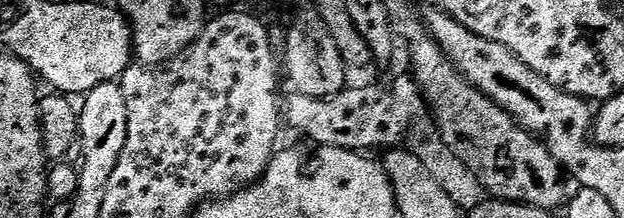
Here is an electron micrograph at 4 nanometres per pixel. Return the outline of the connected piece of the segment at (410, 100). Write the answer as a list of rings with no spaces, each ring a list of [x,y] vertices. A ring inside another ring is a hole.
[[[399,75],[391,78],[390,87],[354,87],[347,86],[339,95],[333,95],[327,99],[320,97],[304,97],[297,93],[290,93],[284,99],[284,123],[295,127],[302,135],[307,135],[318,147],[339,147],[345,151],[357,151],[370,153],[373,147],[381,149],[393,149],[403,146],[409,137],[410,131],[414,131],[425,119],[428,119],[428,104],[426,96],[418,80],[407,75]]]

